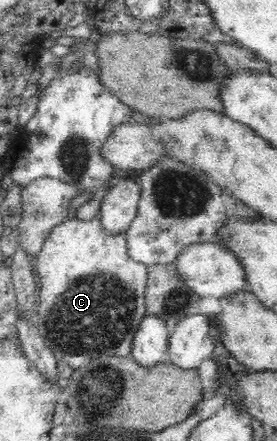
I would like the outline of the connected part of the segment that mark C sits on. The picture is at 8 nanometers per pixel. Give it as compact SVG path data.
M98 214L90 218L90 220L80 220L74 217L72 220L65 220L59 225L54 226L51 233L47 236L41 251L35 256L35 268L38 272L40 281L40 292L38 295L39 301L37 304L37 312L34 314L34 322L40 335L44 338L46 346L55 354L57 360L65 361L72 369L80 368L88 364L88 360L92 357L99 357L102 355L110 356L130 356L132 355L132 348L134 346L134 336L140 328L140 324L146 314L146 286L148 278L148 267L139 260L132 259L130 251L128 251L127 231L122 232L108 232L104 227L102 217Z

